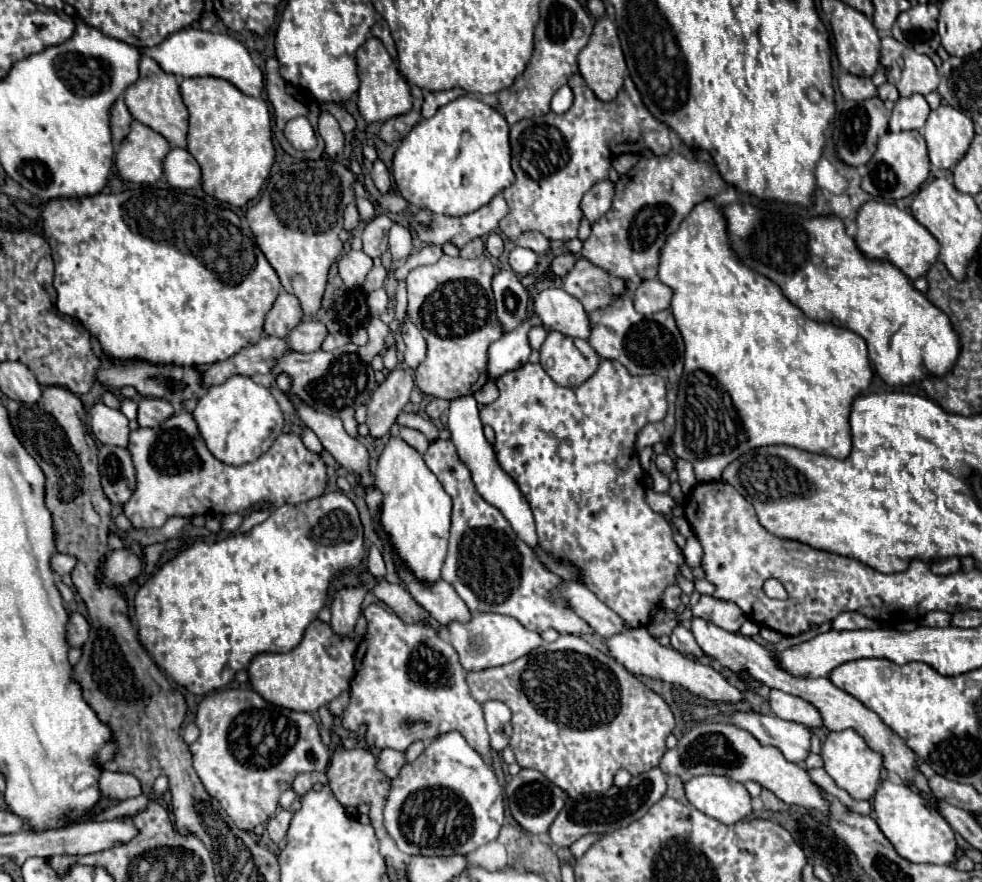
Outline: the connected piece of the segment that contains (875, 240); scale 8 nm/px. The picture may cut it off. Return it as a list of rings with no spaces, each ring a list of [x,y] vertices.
[[[870,200],[861,205],[857,213],[857,235],[855,243],[859,251],[867,259],[875,261],[889,261],[899,271],[903,271],[909,279],[923,277],[927,269],[937,261],[939,243],[937,239],[907,211],[901,211],[894,203]]]

